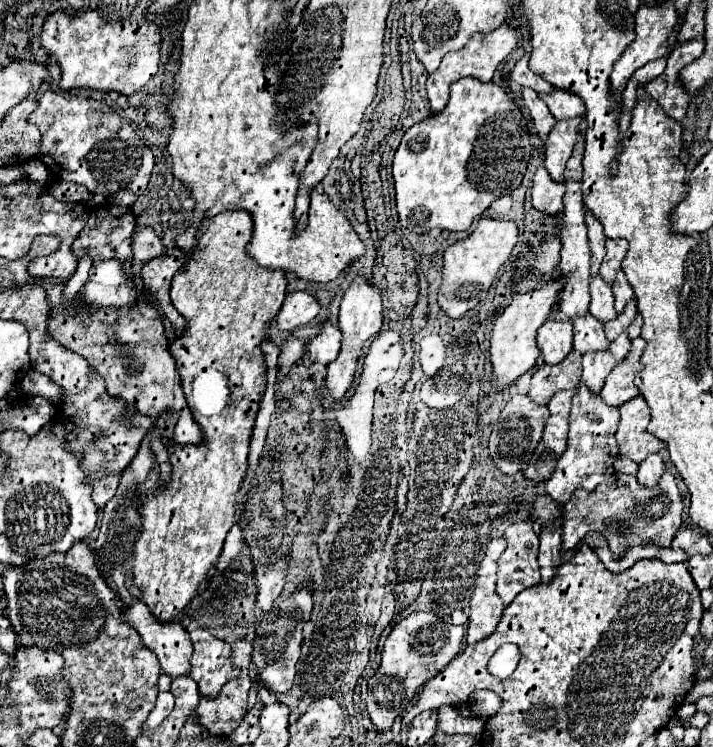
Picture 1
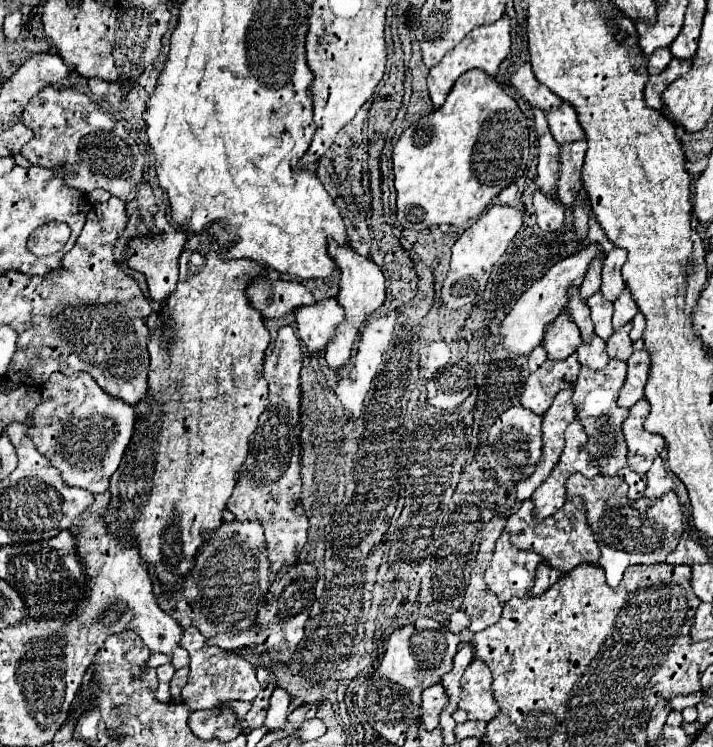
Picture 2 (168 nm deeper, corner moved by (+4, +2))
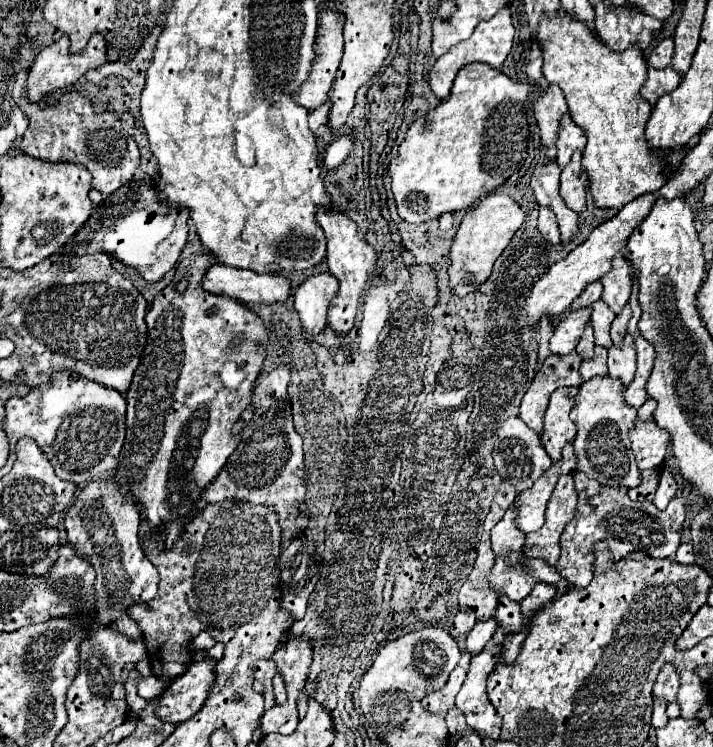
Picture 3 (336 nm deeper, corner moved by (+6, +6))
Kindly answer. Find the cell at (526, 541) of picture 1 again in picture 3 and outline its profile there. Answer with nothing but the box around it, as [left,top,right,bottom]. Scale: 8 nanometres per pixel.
[490,551,562,601]

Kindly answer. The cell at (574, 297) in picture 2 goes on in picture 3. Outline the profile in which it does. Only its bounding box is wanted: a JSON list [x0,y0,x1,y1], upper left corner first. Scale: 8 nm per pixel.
[576,323,594,357]

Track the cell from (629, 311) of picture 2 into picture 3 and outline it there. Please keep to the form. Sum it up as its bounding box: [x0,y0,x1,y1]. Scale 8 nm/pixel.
[610,303,632,345]

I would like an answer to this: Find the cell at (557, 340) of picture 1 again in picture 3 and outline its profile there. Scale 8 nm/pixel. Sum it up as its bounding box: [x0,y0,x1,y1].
[550,307,590,355]

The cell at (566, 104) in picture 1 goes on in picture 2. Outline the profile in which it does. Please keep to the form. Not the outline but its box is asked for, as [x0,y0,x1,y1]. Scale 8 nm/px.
[546,103,584,145]

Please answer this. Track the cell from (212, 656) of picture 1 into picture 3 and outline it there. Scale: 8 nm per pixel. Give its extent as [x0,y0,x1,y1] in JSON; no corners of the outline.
[158,657,216,723]

